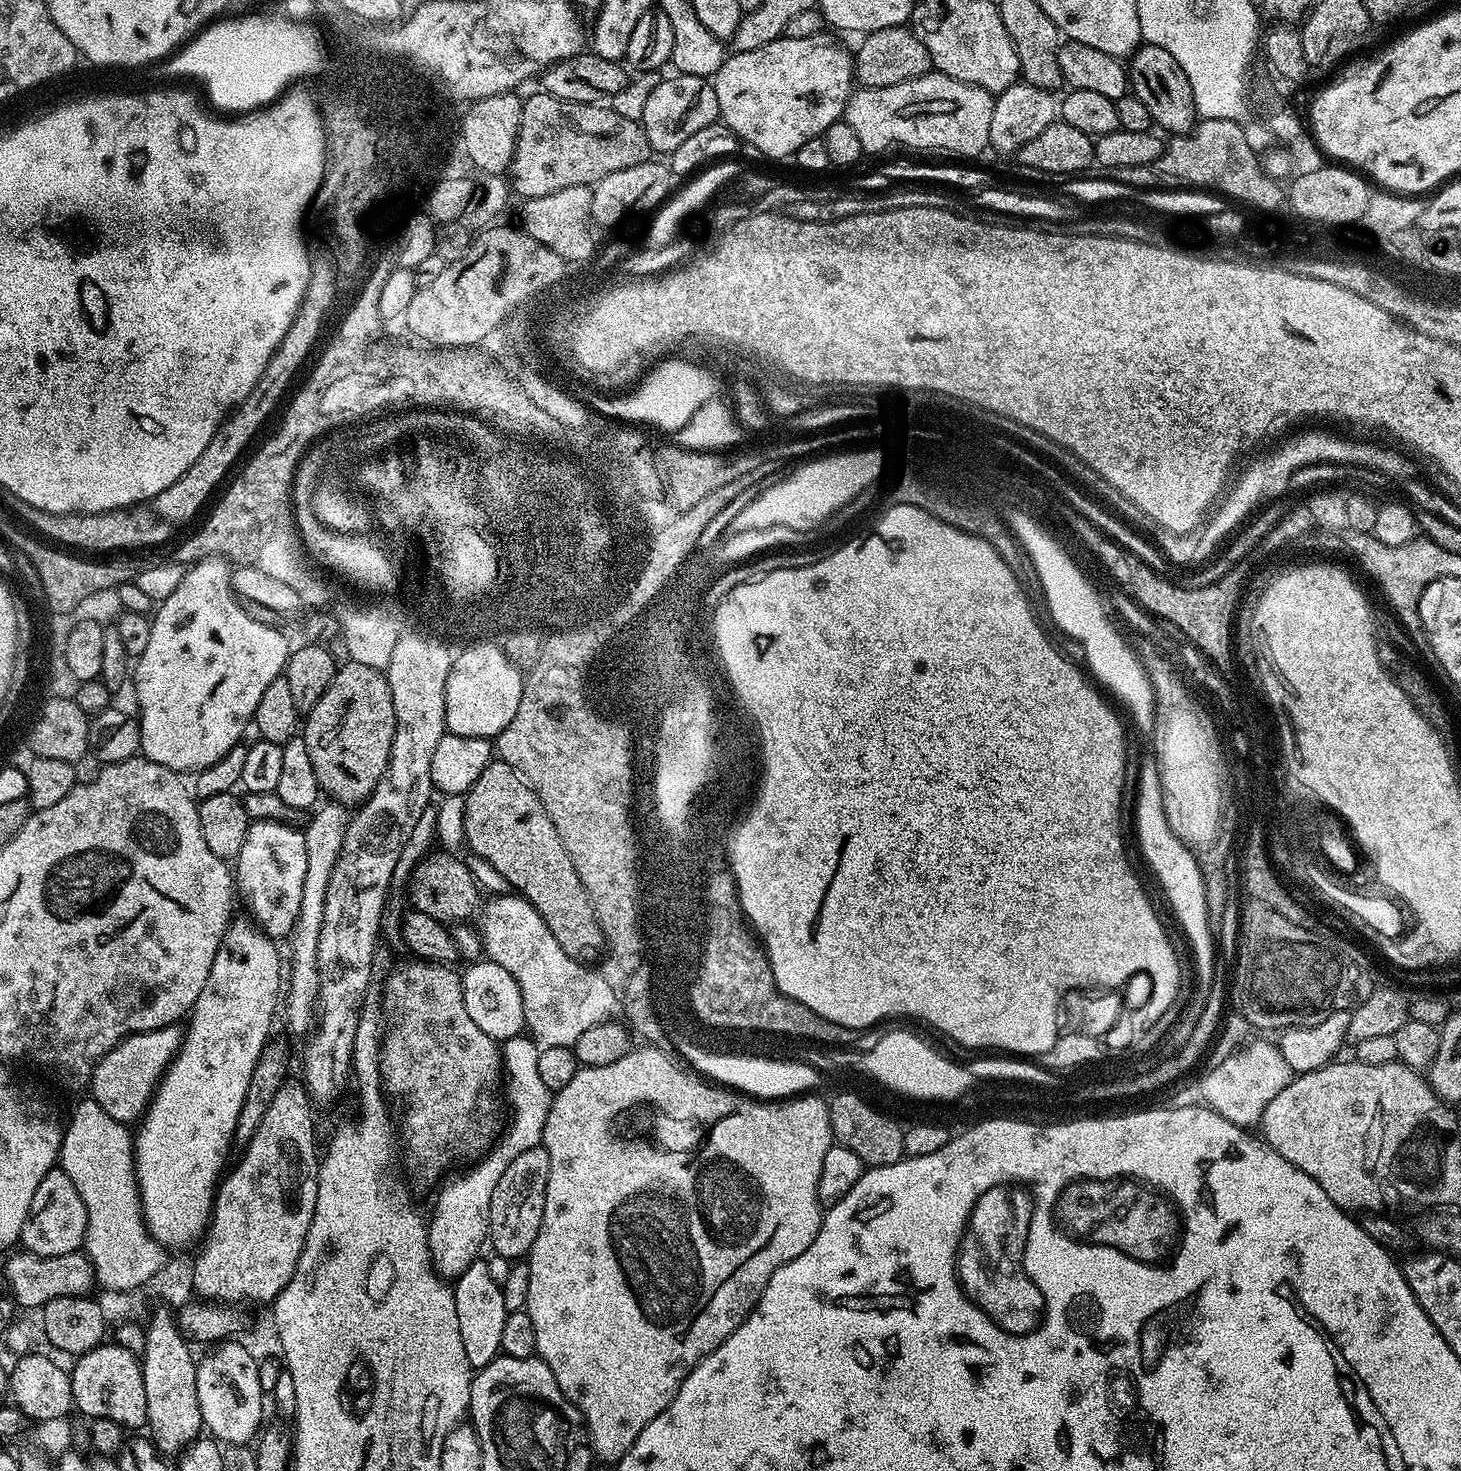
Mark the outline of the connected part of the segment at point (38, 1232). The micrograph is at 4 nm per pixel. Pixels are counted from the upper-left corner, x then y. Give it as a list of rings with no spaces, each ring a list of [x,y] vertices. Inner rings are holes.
[[[59,1166],[52,1168],[42,1178],[38,1190],[34,1190],[34,1202],[26,1214],[26,1222],[20,1231],[19,1243],[27,1251],[39,1256],[61,1256],[81,1251],[86,1234],[86,1206],[70,1178]]]

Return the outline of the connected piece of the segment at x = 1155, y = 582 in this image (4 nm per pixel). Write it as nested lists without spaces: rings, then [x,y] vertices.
[[[1101,531],[1093,537],[1097,552],[1100,556],[1106,558],[1106,562],[1109,568],[1117,574],[1118,582],[1121,587],[1131,588],[1134,593],[1134,597],[1139,597],[1140,601],[1143,601],[1147,608],[1153,608],[1157,613],[1162,614],[1162,618],[1174,618],[1178,622],[1178,628],[1181,635],[1186,639],[1190,640],[1200,651],[1204,654],[1215,657],[1215,661],[1224,664],[1226,657],[1228,656],[1228,622],[1232,621],[1234,616],[1234,608],[1241,603],[1244,594],[1244,585],[1240,582],[1242,574],[1240,570],[1232,569],[1225,571],[1218,579],[1216,584],[1208,584],[1202,588],[1184,588],[1176,584],[1171,584],[1168,580],[1163,580],[1159,575],[1161,574],[1157,569],[1149,568],[1143,563],[1138,557],[1130,555],[1129,551],[1117,542],[1111,535],[1108,535],[1105,531]]]

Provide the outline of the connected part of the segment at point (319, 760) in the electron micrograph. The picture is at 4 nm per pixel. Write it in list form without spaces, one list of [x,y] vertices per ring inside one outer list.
[[[341,663],[334,678],[307,713],[302,738],[310,750],[321,793],[345,806],[359,806],[371,796],[388,769],[396,734],[396,714],[387,675],[371,663]]]

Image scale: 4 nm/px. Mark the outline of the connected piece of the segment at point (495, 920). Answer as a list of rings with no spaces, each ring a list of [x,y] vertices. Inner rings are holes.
[[[518,894],[508,895],[512,896],[498,896],[492,899],[489,904],[487,901],[479,913],[478,921],[480,920],[480,924],[478,923],[478,931],[483,942],[485,955],[489,958],[489,961],[498,963],[498,965],[502,966],[502,968],[505,968],[509,974],[512,974],[512,977],[514,977],[514,980],[516,980],[519,988],[521,988],[523,1008],[525,1010],[525,1025],[529,1031],[532,1030],[530,1031],[531,1035],[533,1036],[533,1039],[540,1050],[558,1047],[575,1047],[578,1038],[580,1038],[585,1031],[590,1030],[591,1026],[605,1024],[608,1020],[613,1019],[613,1017],[617,1015],[615,1012],[616,1002],[618,1004],[618,995],[615,990],[611,988],[609,982],[607,982],[603,971],[597,970],[597,972],[595,972],[595,970],[592,969],[595,967],[570,958],[570,956],[566,954],[564,950],[562,950],[562,946],[558,944],[557,939],[554,938],[554,934],[551,934],[550,928],[546,926],[545,920],[542,919],[541,915],[538,914],[536,910],[534,910],[532,904],[529,903],[528,900],[525,900]]]

